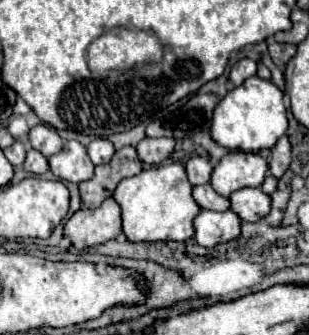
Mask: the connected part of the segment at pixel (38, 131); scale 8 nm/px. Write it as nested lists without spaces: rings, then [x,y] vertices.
[[[35,125],[31,131],[29,131],[29,141],[35,149],[39,149],[45,157],[53,155],[53,153],[59,153],[61,151],[61,145],[63,145],[63,139],[59,137],[57,129],[49,127],[49,125]]]

